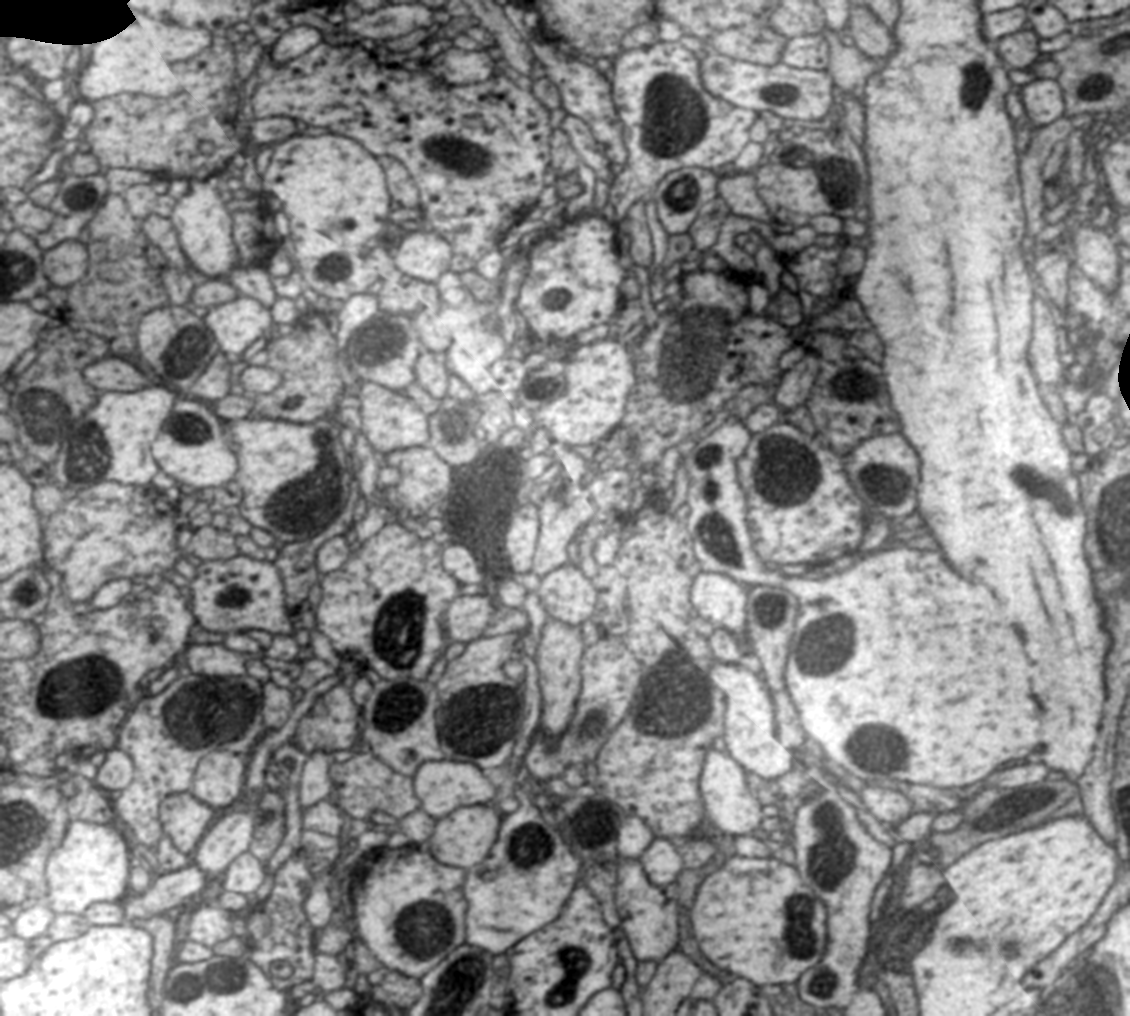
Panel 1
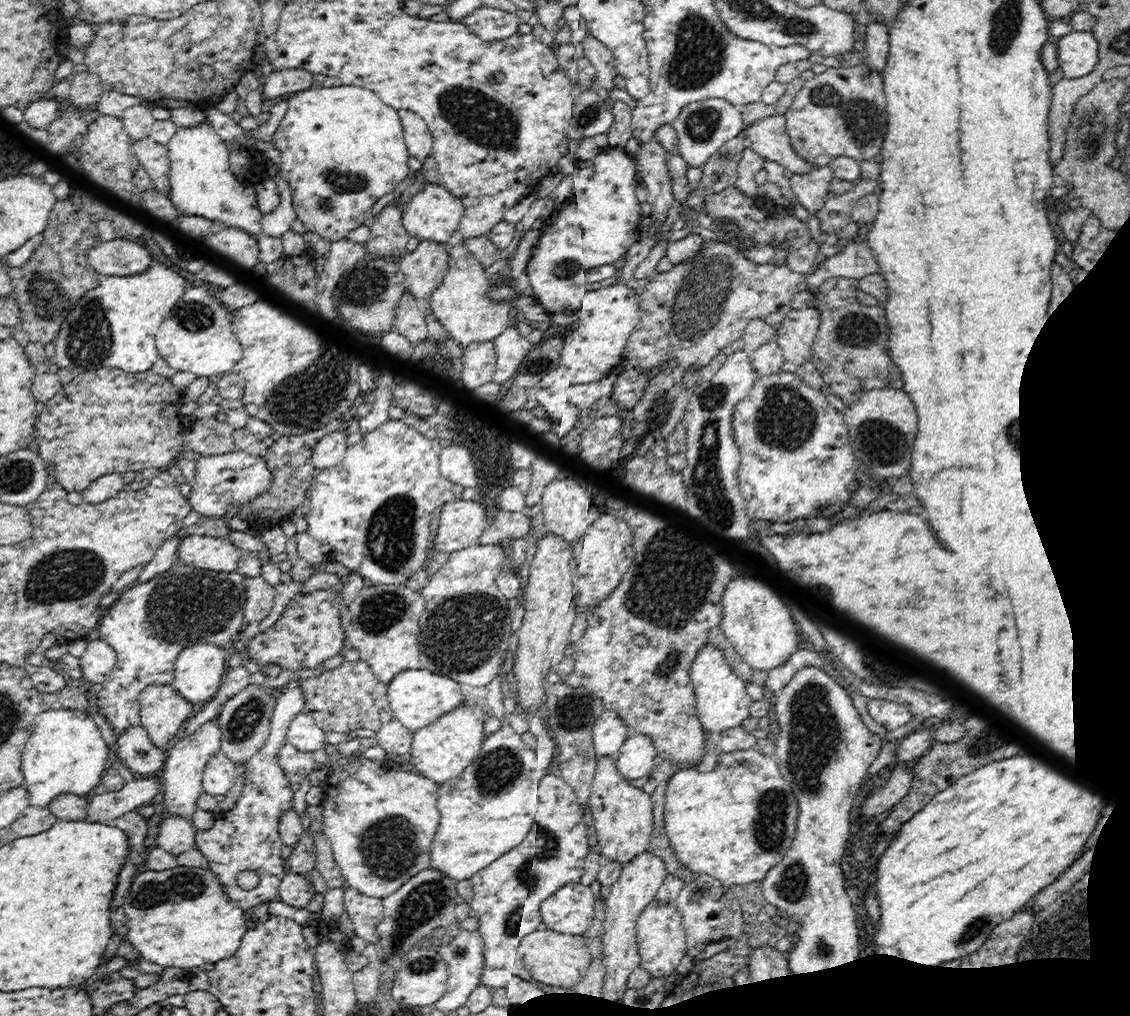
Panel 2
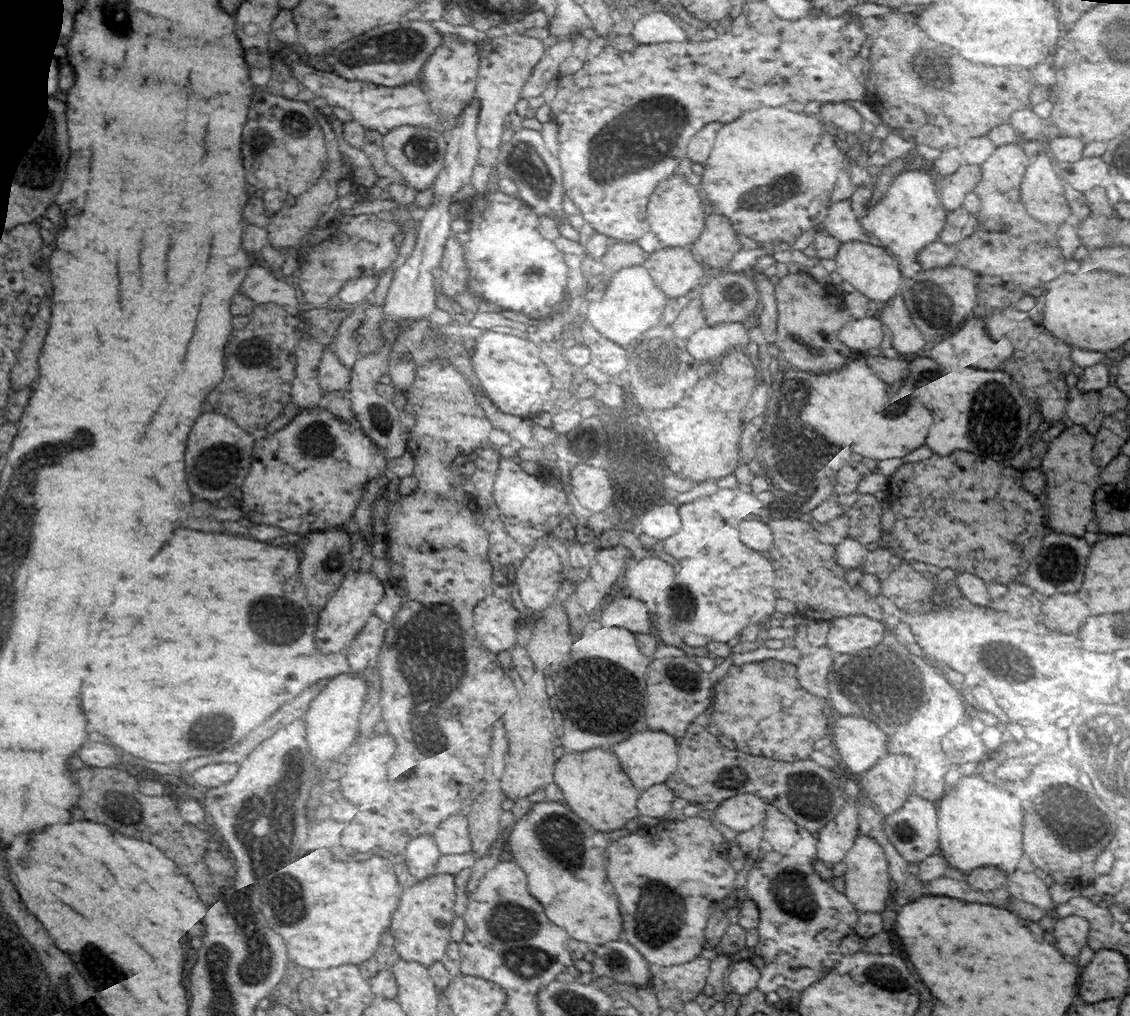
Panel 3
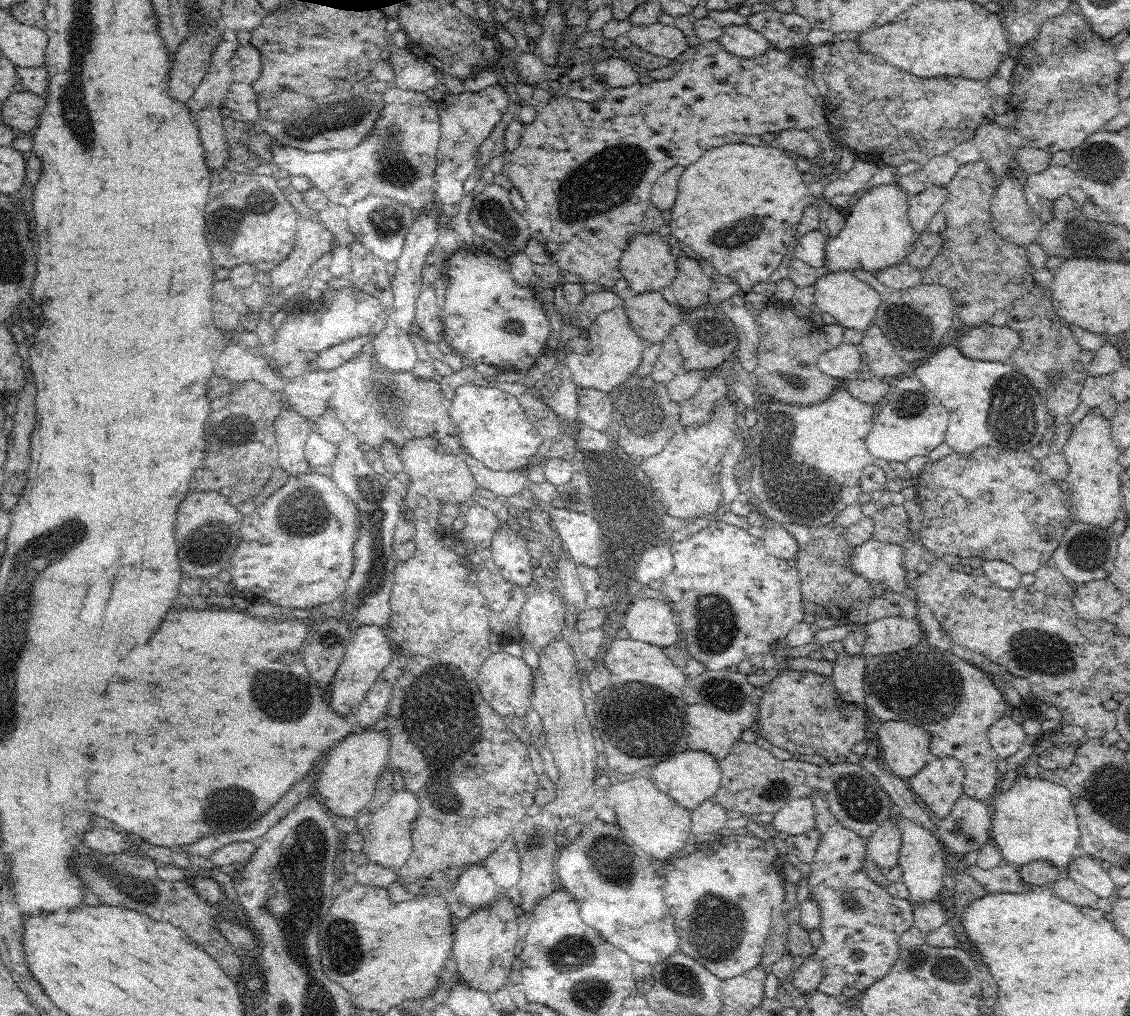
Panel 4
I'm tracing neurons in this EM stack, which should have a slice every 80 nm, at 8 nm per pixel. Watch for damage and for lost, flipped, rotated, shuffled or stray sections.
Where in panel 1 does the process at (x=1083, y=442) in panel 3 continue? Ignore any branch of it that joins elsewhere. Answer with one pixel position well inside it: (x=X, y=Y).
(x=12, y=540)

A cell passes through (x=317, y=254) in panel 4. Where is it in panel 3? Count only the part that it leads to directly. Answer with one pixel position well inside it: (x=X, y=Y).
(x=285, y=229)

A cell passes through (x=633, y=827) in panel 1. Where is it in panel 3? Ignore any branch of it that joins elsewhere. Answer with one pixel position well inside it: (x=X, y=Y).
(x=451, y=838)

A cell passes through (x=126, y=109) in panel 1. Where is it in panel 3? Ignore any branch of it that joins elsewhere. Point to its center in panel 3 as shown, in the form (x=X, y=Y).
(x=924, y=92)

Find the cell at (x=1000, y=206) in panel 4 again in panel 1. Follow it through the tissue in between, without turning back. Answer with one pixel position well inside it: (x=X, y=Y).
(x=64, y=266)

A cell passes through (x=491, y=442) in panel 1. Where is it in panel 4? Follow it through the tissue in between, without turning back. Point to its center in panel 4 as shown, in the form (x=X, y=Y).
(x=593, y=411)

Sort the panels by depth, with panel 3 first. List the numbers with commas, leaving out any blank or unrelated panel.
3, 4, 2, 1

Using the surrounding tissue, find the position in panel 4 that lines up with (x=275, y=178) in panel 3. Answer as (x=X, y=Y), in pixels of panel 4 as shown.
(x=245, y=253)

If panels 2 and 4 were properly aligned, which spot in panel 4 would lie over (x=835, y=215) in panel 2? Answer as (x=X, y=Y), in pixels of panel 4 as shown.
(x=252, y=322)

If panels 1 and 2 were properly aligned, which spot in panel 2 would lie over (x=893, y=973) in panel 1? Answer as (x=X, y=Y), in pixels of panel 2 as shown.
(x=863, y=877)

